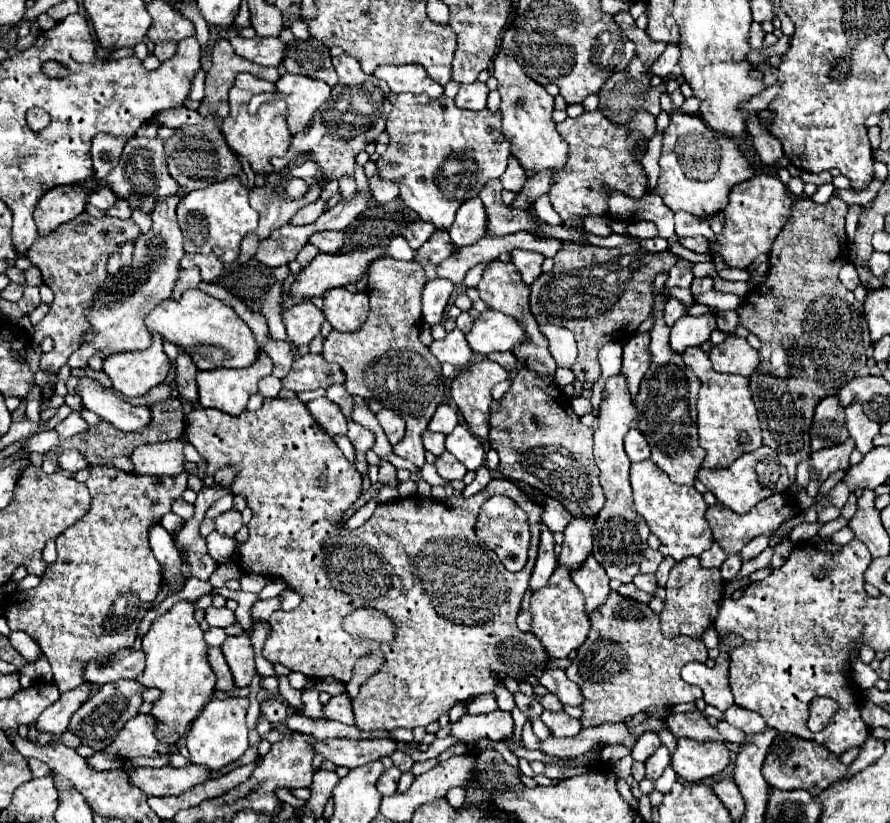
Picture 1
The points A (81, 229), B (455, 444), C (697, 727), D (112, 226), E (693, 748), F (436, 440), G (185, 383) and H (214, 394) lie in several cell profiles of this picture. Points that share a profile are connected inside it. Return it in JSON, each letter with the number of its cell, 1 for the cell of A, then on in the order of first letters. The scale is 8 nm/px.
{"A":1,"B":2,"C":3,"D":1,"E":4,"F":5,"G":6,"H":7}

